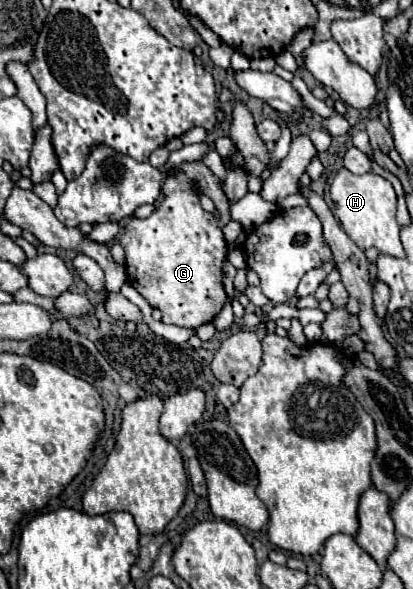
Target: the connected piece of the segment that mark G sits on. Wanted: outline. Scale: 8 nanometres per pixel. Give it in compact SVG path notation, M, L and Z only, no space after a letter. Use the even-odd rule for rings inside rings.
M203 161L183 163L163 185L161 205L147 217L131 217L125 225L121 245L125 249L127 281L149 301L151 307L161 309L163 323L195 329L211 323L223 309L227 295L221 285L221 263L225 259L223 225L229 223L229 201L217 185L217 177ZM189 181L205 181L201 191L213 201L219 217L201 207Z

